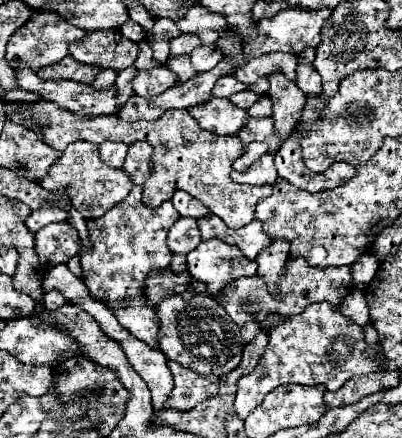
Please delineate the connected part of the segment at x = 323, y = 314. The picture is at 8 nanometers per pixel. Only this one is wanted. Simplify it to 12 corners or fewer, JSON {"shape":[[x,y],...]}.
{"shape":[[329,302],[269,330],[239,380],[245,420],[277,386],[335,392],[379,370],[361,326]]}

